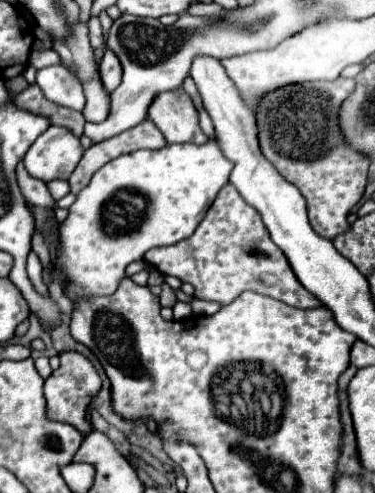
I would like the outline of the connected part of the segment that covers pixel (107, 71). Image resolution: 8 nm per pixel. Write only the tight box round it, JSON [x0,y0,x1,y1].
[100,49,122,93]

